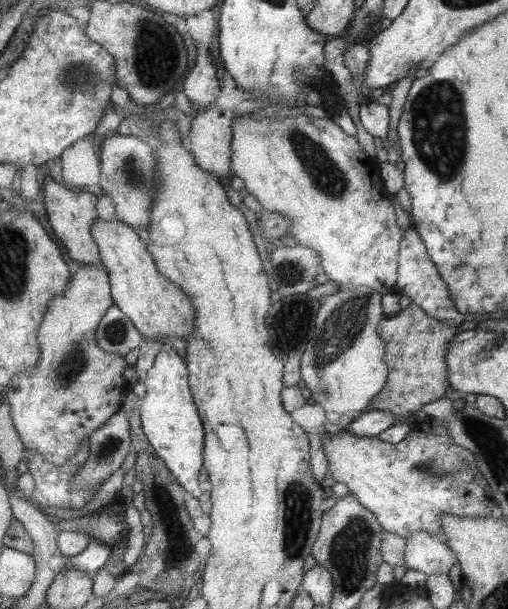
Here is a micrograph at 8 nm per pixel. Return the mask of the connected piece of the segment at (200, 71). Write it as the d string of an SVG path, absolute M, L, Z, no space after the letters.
M194 43L197 47L198 57L191 69L190 75L181 84L191 107L197 111L209 106L220 94L221 87L216 78L216 67L210 57L210 50Z

